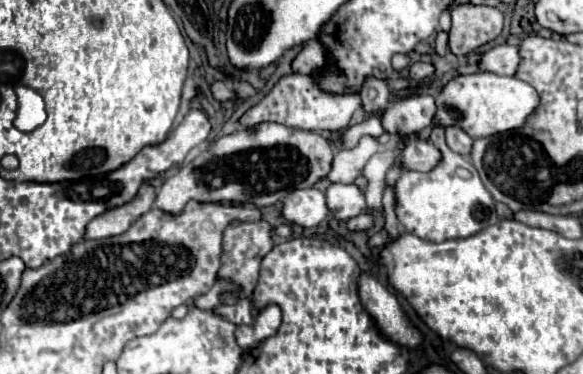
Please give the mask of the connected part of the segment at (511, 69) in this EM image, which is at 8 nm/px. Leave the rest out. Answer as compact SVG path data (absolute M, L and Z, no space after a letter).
M495 45L493 49L483 53L481 59L481 69L491 71L497 75L515 75L521 63L519 47L517 45Z

